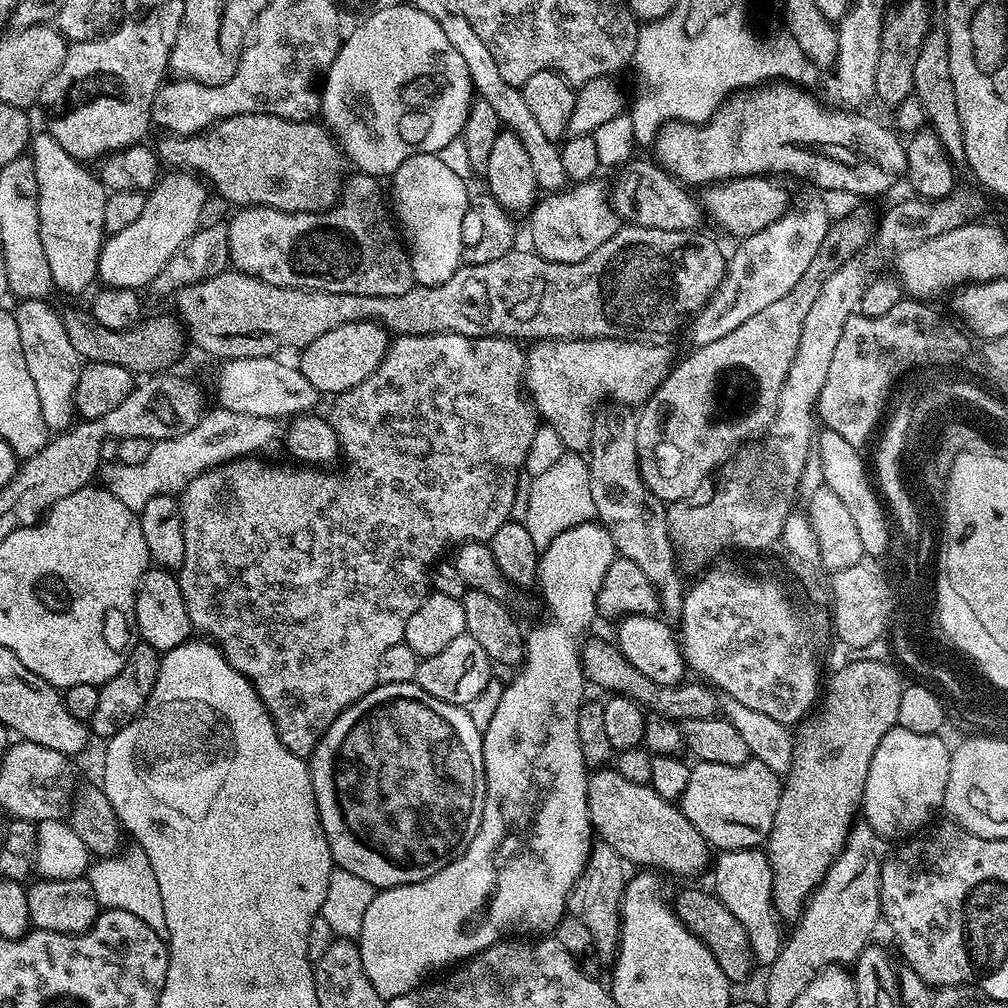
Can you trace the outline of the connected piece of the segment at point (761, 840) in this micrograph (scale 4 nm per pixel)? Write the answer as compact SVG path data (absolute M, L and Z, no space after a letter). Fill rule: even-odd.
M701 760L692 764L690 783L678 807L686 818L690 818L690 826L694 826L713 849L729 852L758 848L765 843L765 834L774 826L781 787L778 773L757 760L748 760L742 766L722 766L718 762ZM728 824L737 824L748 832L728 832Z

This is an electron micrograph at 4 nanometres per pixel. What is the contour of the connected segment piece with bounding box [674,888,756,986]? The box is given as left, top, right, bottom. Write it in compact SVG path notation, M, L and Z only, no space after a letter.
M688 888L685 892L675 893L674 911L678 919L697 936L714 954L718 966L722 966L722 974L726 974L729 985L740 984L756 964L756 959L750 946L750 938L742 927L742 922L722 906L720 899L711 891L703 892L700 888Z

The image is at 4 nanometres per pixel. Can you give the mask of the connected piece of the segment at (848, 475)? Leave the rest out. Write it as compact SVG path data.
M824 430L818 436L818 452L820 448L820 472L824 475L823 487L834 490L838 498L847 506L853 521L858 526L858 535L862 541L865 557L880 556L889 551L890 520L886 515L885 505L870 479L870 472L864 469L861 449L850 446L846 438Z

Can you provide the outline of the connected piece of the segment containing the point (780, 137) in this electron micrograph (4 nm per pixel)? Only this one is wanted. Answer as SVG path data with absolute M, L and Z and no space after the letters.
M765 82L759 86L745 88L729 96L706 124L688 124L684 121L667 122L657 133L652 146L652 150L655 150L657 156L655 156L655 159L661 167L671 172L676 179L690 186L693 186L692 184L703 186L716 183L719 180L733 180L739 176L768 176L769 174L780 174L776 172L789 172L792 176L805 176L810 183L817 184L818 187L824 188L823 190L846 190L855 196L867 198L867 196L880 196L883 192L890 191L899 180L903 181L905 179L908 170L908 162L904 153L906 144L889 125L888 129L886 125L879 124L878 121L871 120L868 116L860 116L864 114L859 111L841 110L835 106L825 106L817 97L816 100L810 93L795 88L792 82Z

